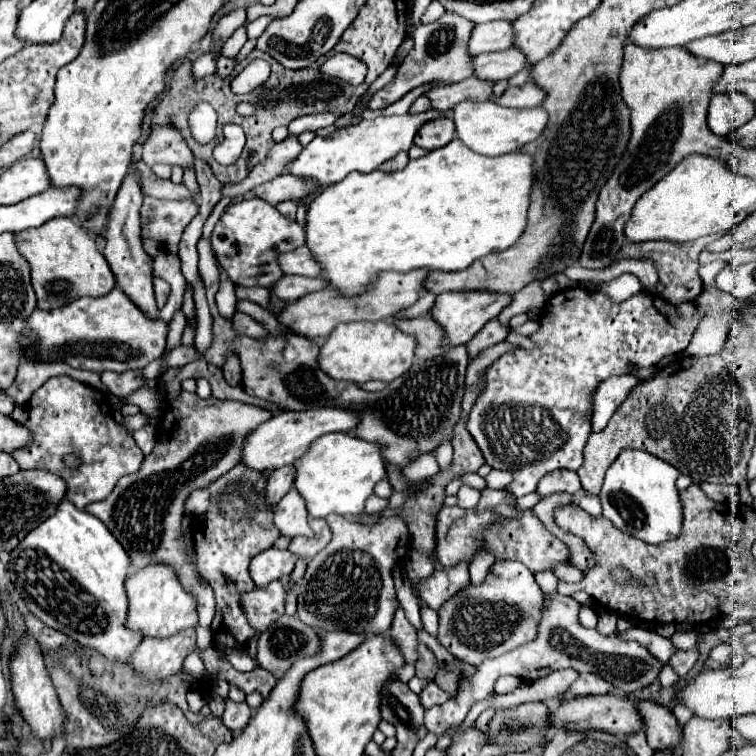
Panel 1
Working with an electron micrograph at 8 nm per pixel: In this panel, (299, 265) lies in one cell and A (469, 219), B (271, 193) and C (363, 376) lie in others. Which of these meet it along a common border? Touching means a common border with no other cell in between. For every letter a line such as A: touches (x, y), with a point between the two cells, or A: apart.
A: touches (314, 259)
B: apart
C: apart

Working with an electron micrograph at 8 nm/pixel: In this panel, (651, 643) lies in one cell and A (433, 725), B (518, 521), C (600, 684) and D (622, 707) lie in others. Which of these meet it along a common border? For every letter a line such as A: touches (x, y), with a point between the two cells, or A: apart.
A: touches (641, 645)
B: apart
C: apart
D: apart

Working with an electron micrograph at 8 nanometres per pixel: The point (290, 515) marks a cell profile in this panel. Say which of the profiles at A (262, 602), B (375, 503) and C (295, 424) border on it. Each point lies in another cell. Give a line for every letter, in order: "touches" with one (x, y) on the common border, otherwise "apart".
A: apart
B: apart
C: apart

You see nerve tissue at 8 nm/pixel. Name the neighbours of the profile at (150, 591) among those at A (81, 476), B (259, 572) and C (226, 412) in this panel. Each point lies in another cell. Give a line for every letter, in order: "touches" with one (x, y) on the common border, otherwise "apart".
A: apart
B: apart
C: touches (179, 581)

